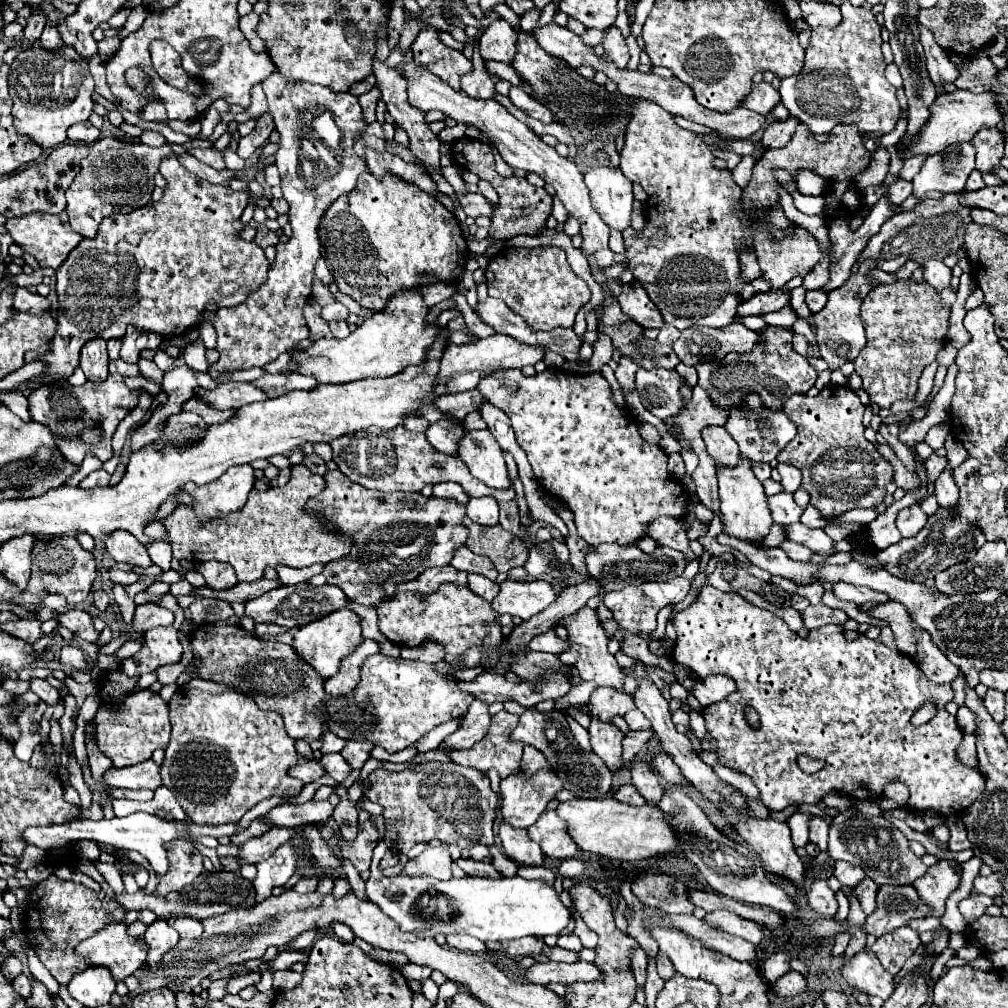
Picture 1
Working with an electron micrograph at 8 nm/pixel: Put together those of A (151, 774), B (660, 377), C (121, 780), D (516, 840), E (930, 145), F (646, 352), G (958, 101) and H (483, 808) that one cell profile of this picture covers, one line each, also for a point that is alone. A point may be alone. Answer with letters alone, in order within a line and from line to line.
A C
B
D
E G
F
H

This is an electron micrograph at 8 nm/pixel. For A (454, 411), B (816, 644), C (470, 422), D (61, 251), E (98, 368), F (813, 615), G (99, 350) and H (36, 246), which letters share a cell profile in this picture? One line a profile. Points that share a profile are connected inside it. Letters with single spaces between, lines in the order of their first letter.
A
B
C
D H
E G
F

